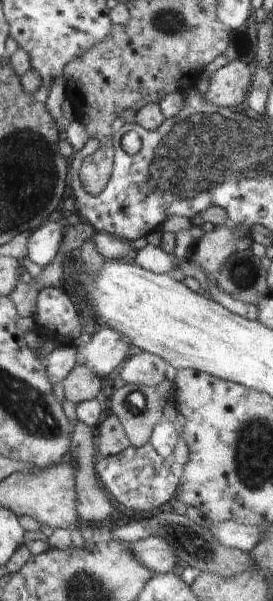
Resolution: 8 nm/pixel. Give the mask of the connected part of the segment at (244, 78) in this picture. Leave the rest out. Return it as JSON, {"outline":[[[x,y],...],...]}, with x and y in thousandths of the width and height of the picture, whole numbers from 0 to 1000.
{"outline":[[[879,98],[842,101],[777,123],[762,150],[733,155],[740,163],[799,178],[879,178],[919,145],[916,118]]]}

